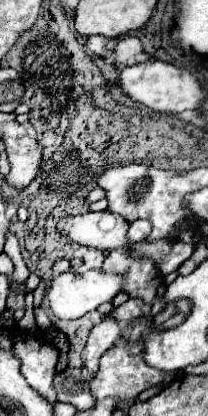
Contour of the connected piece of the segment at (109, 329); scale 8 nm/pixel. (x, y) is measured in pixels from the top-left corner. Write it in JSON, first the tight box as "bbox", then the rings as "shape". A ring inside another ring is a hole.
{"bbox":[82,315,120,375],"shape":[[[110,315],[102,317],[102,321],[92,327],[86,347],[82,351],[82,359],[84,359],[84,365],[90,371],[90,375],[94,375],[94,369],[98,369],[98,357],[102,353],[106,353],[106,349],[110,345],[114,345],[114,341],[118,341],[118,337],[120,337],[118,321]]]}

